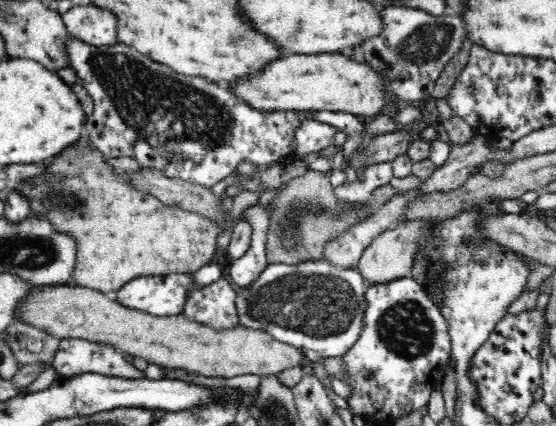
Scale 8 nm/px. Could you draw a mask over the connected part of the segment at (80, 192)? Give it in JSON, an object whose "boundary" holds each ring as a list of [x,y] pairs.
{"boundary":[[[83,136],[75,144],[67,146],[43,174],[19,184],[17,192],[29,202],[31,216],[47,220],[51,230],[75,240],[77,254],[73,266],[73,284],[93,288],[103,294],[119,292],[127,282],[141,276],[199,272],[203,266],[211,264],[211,258],[217,252],[217,238],[225,230],[225,224],[213,224],[199,214],[163,204],[163,200],[153,196],[149,190],[135,188],[133,174],[117,172],[109,164],[109,156],[93,148],[89,138]]]}

